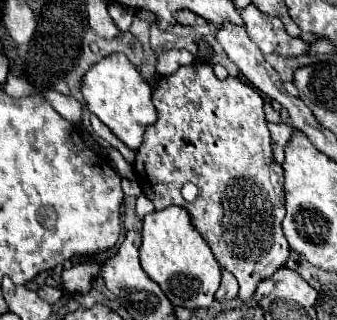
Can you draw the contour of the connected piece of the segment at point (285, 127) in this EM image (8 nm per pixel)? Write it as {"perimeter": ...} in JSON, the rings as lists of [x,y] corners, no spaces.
{"perimeter":[[[269,124],[269,132],[271,132],[271,142],[273,142],[273,154],[275,154],[275,160],[281,164],[283,162],[283,148],[285,144],[291,140],[295,128],[291,124]]]}

